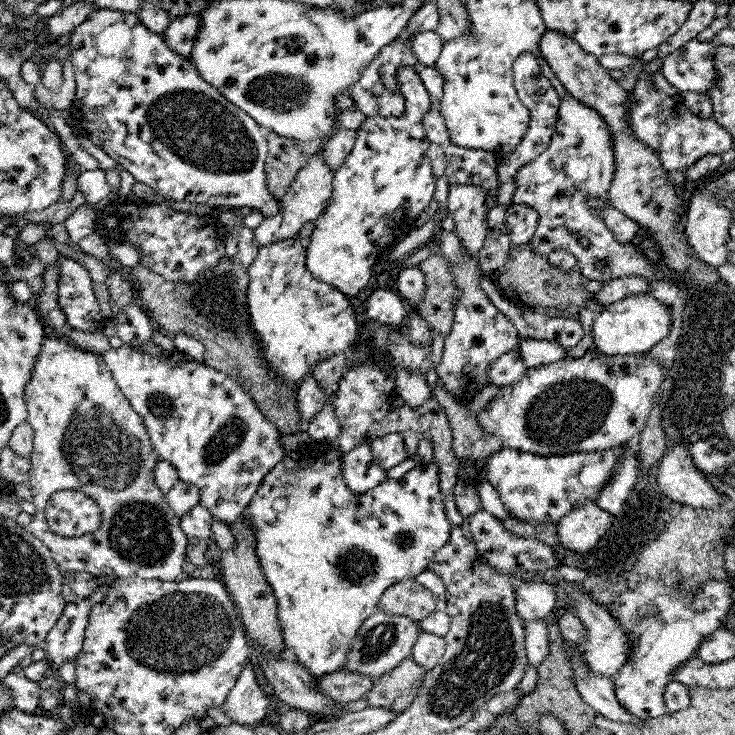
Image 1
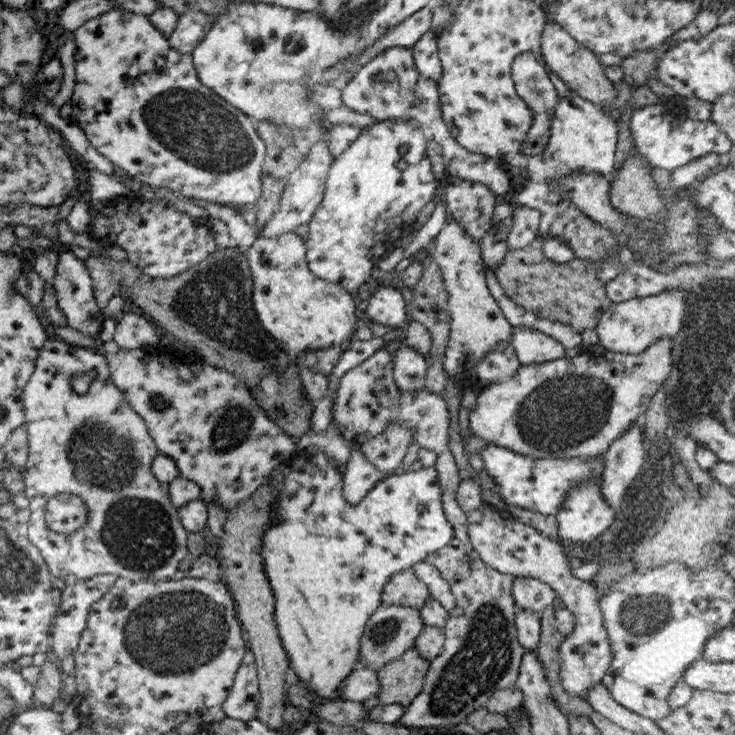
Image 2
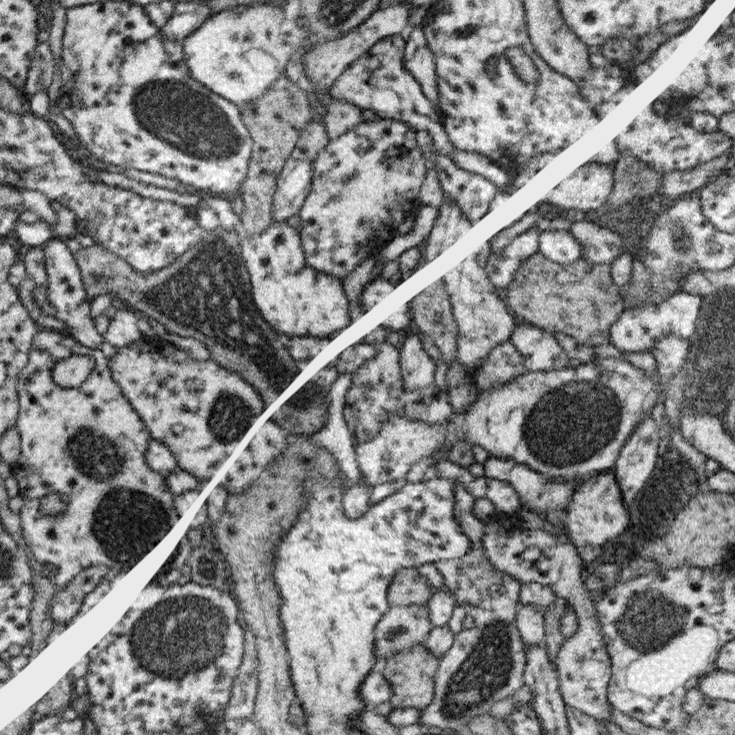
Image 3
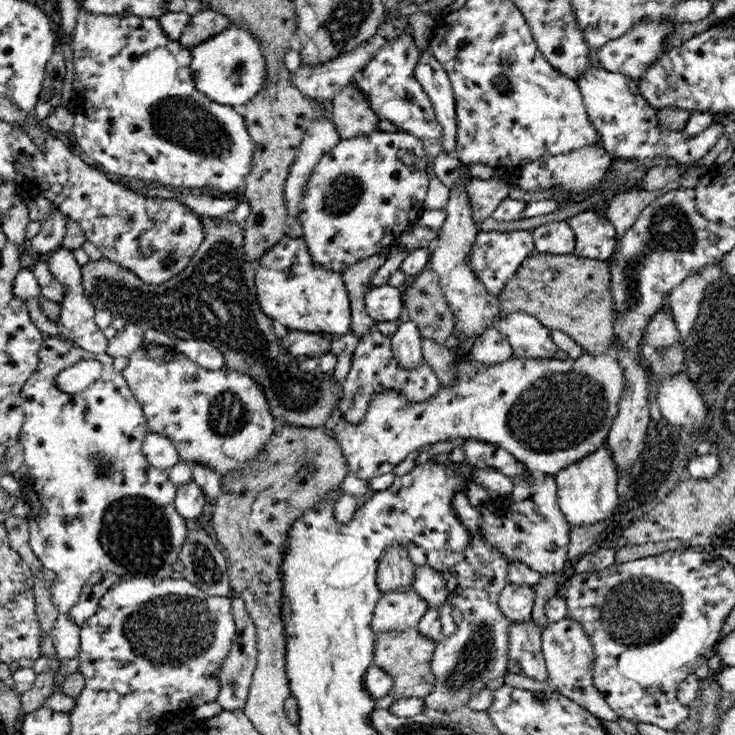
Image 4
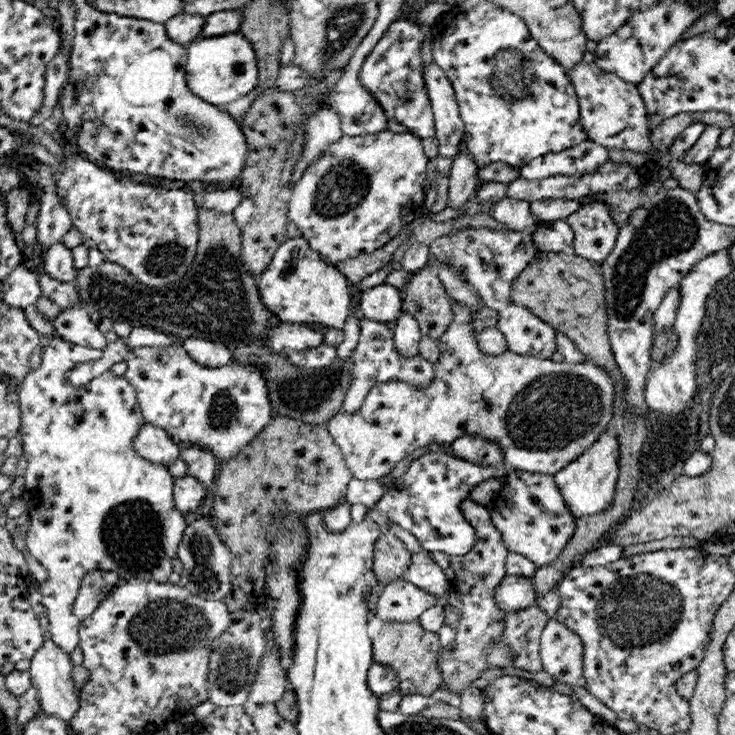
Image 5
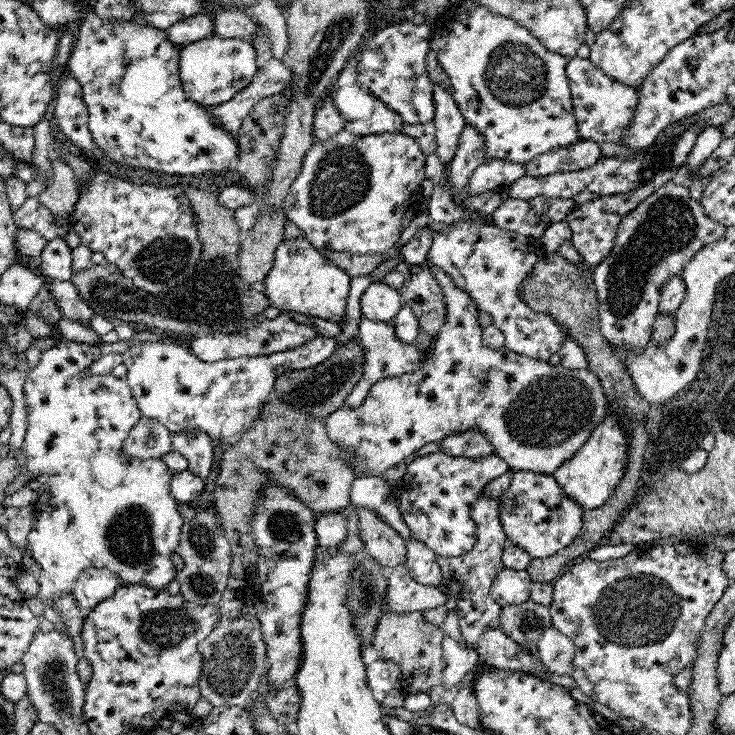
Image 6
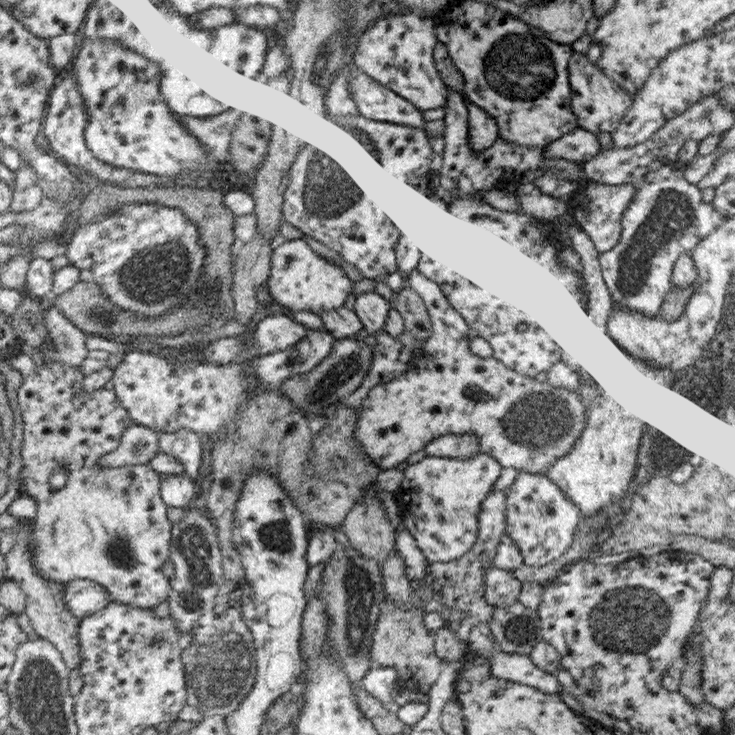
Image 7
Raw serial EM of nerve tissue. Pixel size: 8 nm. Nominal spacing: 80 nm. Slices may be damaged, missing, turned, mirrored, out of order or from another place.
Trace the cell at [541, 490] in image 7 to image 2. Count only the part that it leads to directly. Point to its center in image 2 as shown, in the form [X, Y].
[515, 549]

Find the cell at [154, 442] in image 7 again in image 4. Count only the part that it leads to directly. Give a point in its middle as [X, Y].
[164, 454]

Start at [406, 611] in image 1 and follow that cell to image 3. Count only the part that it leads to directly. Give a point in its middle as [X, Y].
[410, 590]

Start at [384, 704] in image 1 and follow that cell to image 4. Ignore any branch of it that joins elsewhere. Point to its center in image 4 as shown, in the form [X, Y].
[406, 655]

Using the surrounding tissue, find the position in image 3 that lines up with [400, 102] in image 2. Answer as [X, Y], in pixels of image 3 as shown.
[391, 93]

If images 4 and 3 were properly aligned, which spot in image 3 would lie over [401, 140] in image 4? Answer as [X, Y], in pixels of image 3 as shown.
[393, 131]

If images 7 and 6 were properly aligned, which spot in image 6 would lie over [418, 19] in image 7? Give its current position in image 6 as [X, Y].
[410, 30]

